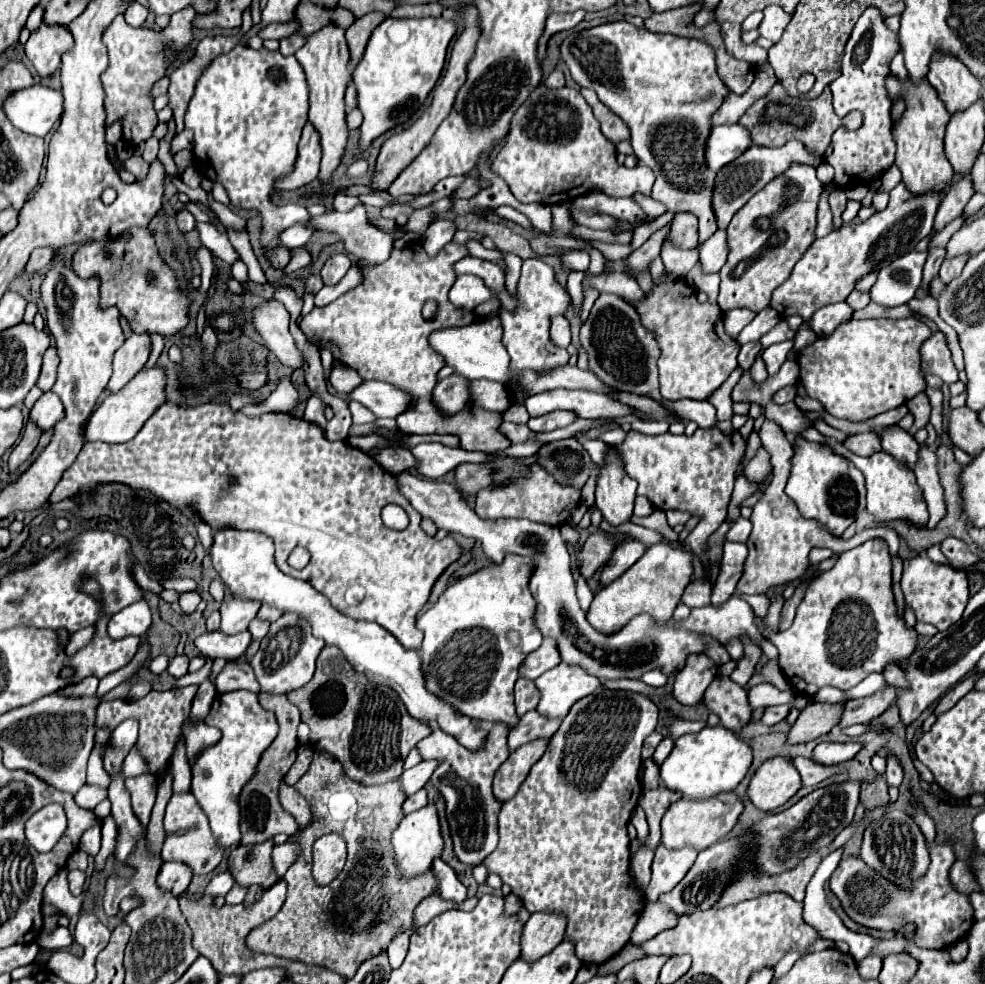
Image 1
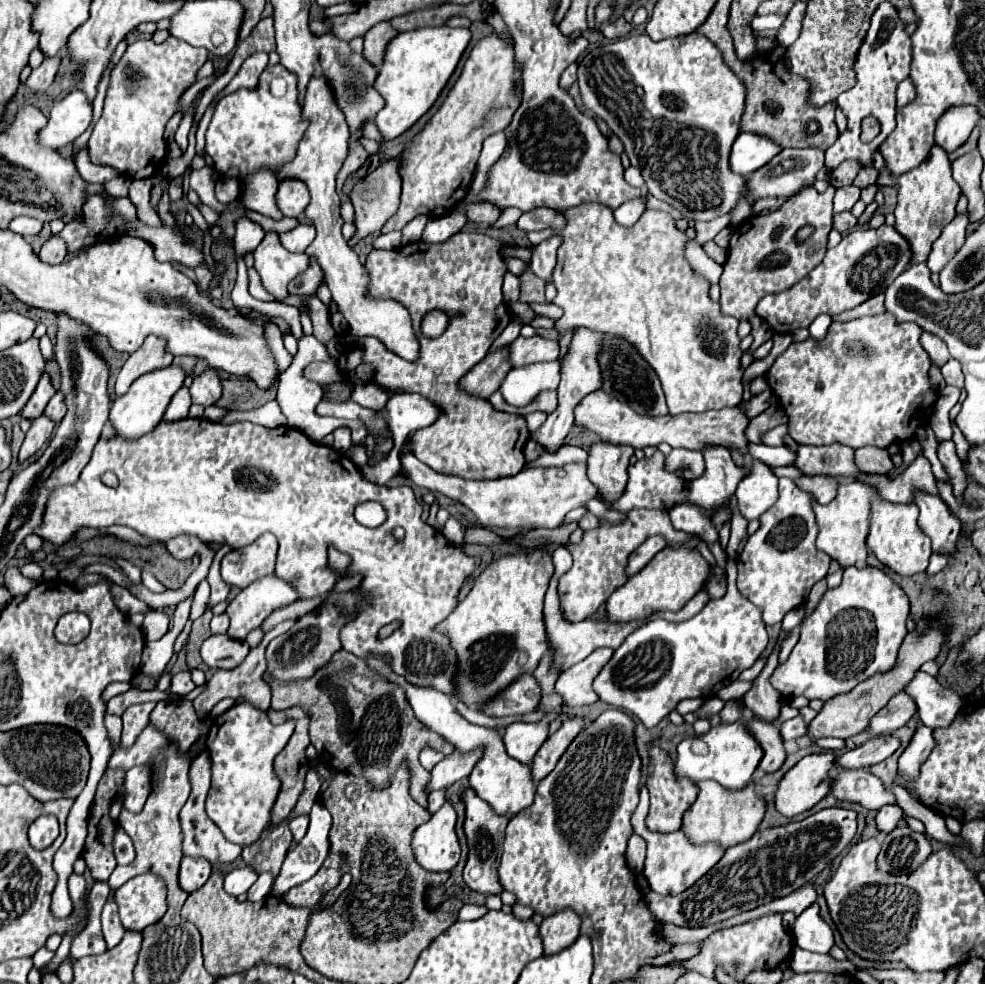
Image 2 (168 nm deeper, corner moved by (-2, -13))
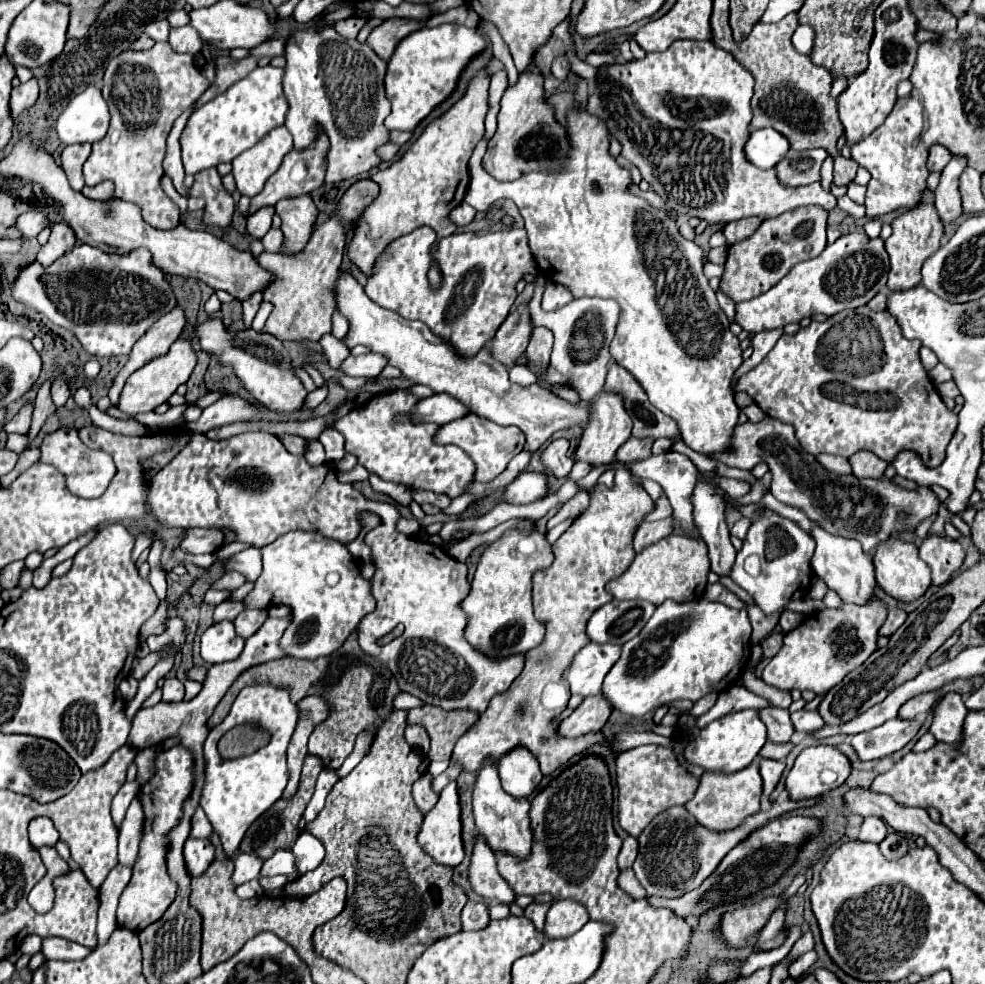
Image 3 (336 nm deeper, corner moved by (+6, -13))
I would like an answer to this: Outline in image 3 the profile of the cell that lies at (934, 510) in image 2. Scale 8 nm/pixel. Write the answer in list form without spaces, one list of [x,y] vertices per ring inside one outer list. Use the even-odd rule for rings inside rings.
[[[928,534],[920,544],[920,558],[932,568],[932,584],[944,584],[960,568],[964,560],[964,546],[960,540],[948,536]]]

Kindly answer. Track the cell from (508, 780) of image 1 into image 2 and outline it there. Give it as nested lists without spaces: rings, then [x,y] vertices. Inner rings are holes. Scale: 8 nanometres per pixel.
[[[574,716],[570,720],[566,720],[562,724],[562,728],[558,732],[554,732],[544,744],[542,748],[538,750],[538,754],[534,756],[534,762],[530,764],[532,768],[532,776],[534,776],[534,782],[540,782],[542,778],[546,778],[554,766],[558,764],[560,756],[566,752],[566,748],[570,746],[570,742],[580,734],[584,726],[584,718],[580,716]]]

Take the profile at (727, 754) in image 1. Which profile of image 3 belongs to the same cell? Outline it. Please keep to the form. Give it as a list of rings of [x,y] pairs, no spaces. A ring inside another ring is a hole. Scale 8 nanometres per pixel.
[[[740,710],[732,712],[724,718],[718,718],[710,722],[706,728],[700,730],[698,738],[690,740],[682,752],[686,764],[700,766],[706,772],[720,772],[720,774],[734,774],[738,770],[744,770],[750,766],[750,762],[756,758],[760,748],[766,742],[766,726],[758,718],[756,710]]]

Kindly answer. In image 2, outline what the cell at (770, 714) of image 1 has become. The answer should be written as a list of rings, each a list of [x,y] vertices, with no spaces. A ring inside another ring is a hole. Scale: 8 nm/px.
[[[796,716],[796,718],[786,720],[786,722],[782,724],[780,734],[782,734],[784,740],[796,740],[796,738],[808,734],[808,724],[802,720],[802,716]]]

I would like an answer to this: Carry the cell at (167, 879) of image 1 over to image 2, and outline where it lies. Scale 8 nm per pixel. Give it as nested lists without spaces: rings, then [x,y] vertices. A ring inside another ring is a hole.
[[[182,858],[180,886],[186,892],[194,892],[210,878],[210,872],[212,872],[212,866],[204,858]]]

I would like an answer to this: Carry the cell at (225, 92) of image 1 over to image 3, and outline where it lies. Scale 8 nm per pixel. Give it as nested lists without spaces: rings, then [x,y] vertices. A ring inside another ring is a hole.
[[[256,68],[190,116],[180,138],[186,174],[218,166],[220,162],[232,162],[232,158],[258,144],[270,130],[282,126],[286,110],[288,106],[282,94],[282,68]]]

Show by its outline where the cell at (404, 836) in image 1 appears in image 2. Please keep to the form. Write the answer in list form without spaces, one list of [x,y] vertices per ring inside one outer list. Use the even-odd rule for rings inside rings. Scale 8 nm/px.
[[[446,802],[430,816],[426,824],[416,828],[412,848],[422,868],[430,872],[448,872],[460,860],[460,842],[456,836],[456,810]]]

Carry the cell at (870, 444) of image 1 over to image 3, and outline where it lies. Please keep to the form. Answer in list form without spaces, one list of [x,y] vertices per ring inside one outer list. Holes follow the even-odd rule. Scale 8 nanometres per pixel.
[[[866,450],[852,454],[848,460],[850,460],[850,466],[852,466],[852,472],[858,478],[882,478],[882,474],[888,466],[882,458],[878,458],[876,454],[870,454]]]

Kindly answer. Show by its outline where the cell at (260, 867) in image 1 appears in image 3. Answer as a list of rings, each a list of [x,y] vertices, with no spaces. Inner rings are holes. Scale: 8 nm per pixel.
[[[308,754],[306,760],[304,760],[304,768],[302,768],[302,776],[300,776],[300,786],[298,786],[298,792],[292,800],[278,800],[270,810],[266,810],[266,814],[262,814],[246,832],[246,836],[242,838],[242,844],[240,844],[240,852],[246,852],[246,854],[252,854],[252,856],[258,856],[262,860],[270,858],[278,848],[282,850],[288,850],[292,844],[294,844],[294,838],[298,836],[298,822],[306,810],[306,804],[310,802],[312,794],[314,794],[314,786],[316,786],[316,778],[318,774],[322,772],[322,760],[318,756],[312,756]]]

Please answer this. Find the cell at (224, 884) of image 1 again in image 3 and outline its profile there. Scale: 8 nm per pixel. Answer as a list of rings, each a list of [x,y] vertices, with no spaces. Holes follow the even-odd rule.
[[[240,854],[234,860],[234,872],[232,872],[232,884],[240,886],[244,882],[250,882],[254,878],[258,878],[258,872],[262,868],[262,860],[250,854]]]

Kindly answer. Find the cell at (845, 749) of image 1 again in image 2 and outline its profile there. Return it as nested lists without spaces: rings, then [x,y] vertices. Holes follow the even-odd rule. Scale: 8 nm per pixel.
[[[892,734],[876,736],[876,738],[870,738],[864,744],[860,744],[858,748],[848,750],[842,756],[838,756],[836,766],[842,766],[842,768],[874,766],[874,764],[886,760],[888,756],[892,756],[898,748],[900,748],[900,738],[896,738]]]

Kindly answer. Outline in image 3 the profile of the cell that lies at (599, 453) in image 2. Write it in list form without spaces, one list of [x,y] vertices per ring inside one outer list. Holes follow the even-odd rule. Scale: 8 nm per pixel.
[[[600,394],[600,398],[594,400],[594,418],[590,418],[590,426],[586,426],[578,448],[574,450],[576,462],[590,462],[592,466],[610,466],[616,458],[618,448],[630,438],[632,422],[622,406],[622,398],[618,394]]]

